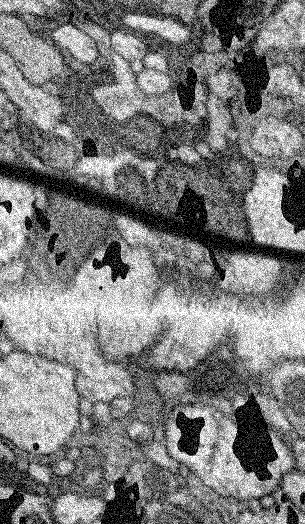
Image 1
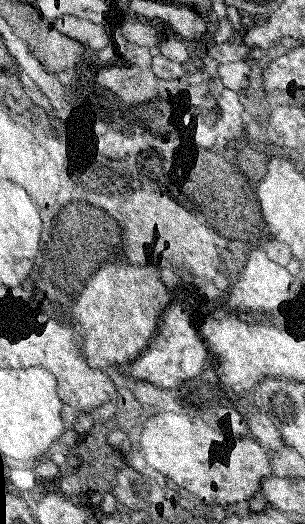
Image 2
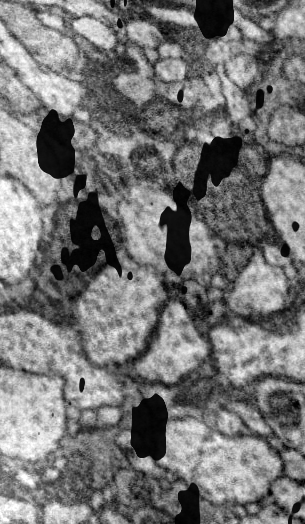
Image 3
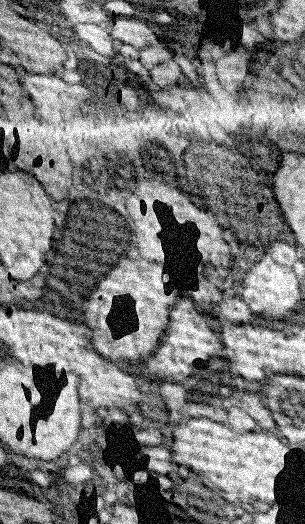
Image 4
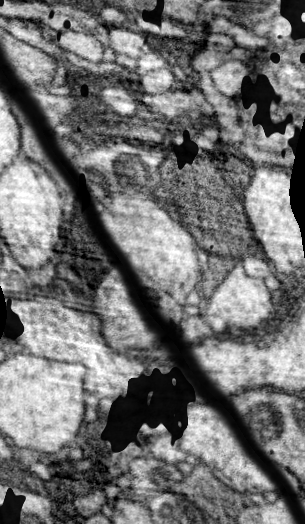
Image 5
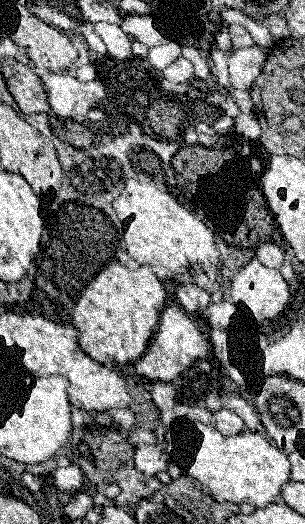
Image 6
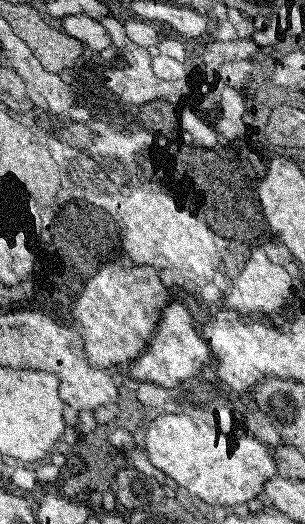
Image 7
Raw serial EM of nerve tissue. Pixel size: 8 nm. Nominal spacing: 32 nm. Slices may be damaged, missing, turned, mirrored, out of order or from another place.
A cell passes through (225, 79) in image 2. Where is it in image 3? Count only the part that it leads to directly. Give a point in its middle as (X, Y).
(243, 70)

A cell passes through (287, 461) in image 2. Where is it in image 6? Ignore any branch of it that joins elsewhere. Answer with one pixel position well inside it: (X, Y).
(304, 470)

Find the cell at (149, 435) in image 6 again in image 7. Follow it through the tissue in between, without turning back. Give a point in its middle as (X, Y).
(123, 440)

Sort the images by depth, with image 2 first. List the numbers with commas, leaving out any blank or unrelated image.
2, 7, 1, 3, 5, 4, 6

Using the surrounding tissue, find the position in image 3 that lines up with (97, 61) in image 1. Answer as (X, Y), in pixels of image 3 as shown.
(113, 49)

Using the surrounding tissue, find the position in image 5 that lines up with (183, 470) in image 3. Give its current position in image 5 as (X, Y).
(205, 456)

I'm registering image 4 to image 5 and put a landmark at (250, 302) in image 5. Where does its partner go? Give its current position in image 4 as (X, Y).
(279, 288)

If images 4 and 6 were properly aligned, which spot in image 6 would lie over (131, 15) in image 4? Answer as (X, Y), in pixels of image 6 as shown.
(142, 13)

